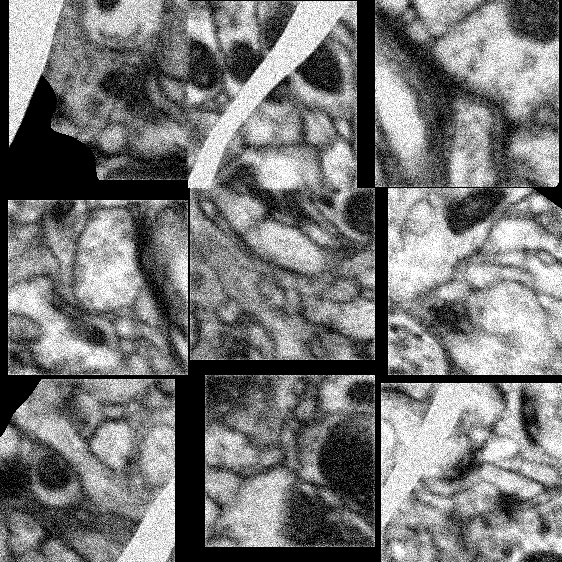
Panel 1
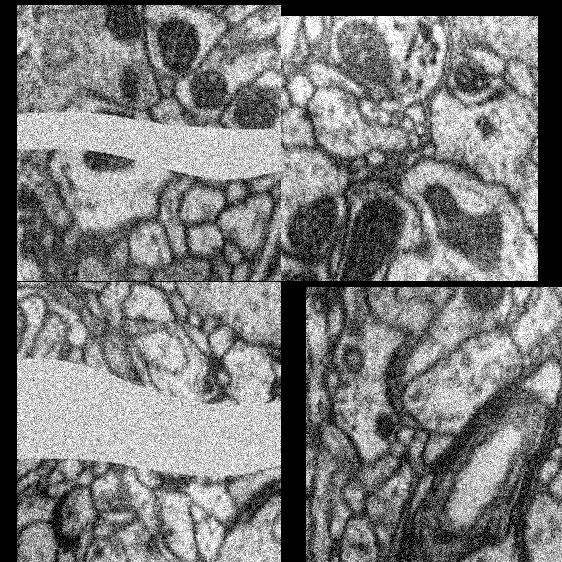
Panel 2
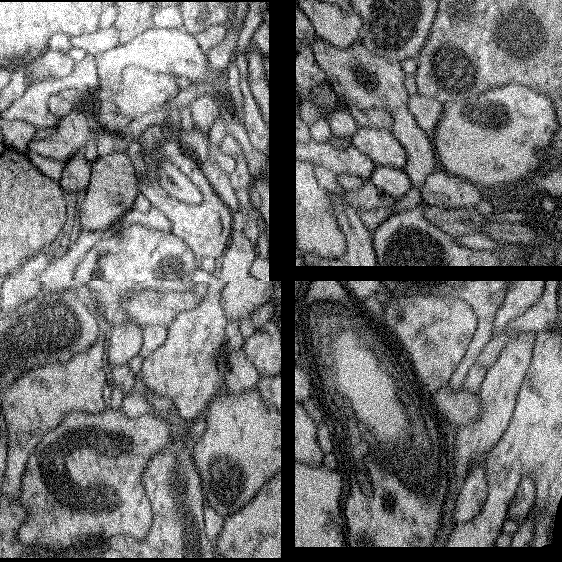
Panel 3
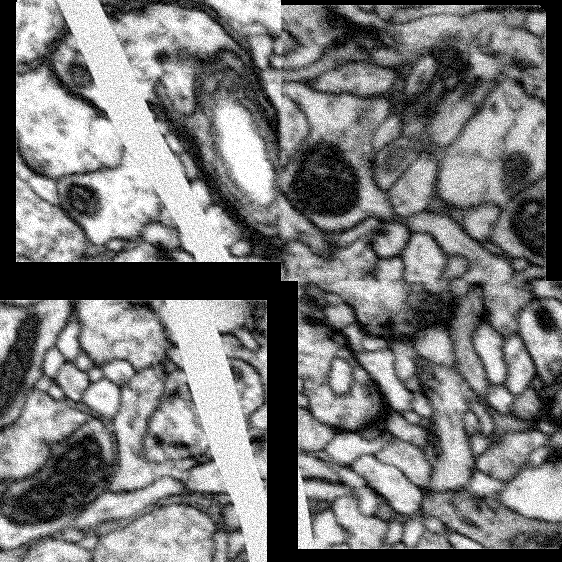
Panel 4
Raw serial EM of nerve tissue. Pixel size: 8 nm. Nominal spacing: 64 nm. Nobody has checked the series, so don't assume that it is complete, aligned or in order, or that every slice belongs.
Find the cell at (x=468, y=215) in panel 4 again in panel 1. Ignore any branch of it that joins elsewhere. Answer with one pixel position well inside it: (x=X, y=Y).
(x=280, y=122)

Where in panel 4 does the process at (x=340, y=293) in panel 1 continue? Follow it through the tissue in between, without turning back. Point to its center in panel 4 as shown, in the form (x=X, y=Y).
(x=240, y=248)

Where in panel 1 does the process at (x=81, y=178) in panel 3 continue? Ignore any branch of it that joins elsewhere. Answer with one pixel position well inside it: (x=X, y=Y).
(x=542, y=473)

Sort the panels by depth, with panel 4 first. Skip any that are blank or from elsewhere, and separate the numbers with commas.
4, 3, 2, 1

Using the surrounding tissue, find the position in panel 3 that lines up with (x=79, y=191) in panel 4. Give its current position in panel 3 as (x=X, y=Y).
(x=230, y=500)

